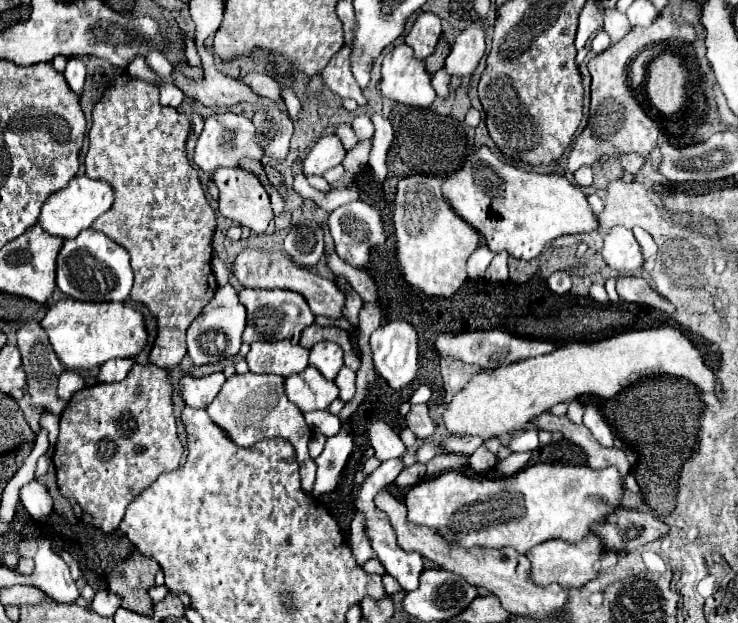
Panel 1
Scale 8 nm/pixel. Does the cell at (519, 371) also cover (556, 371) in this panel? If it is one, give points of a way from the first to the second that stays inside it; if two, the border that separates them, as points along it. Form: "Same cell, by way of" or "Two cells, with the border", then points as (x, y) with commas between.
Same cell, by way of (537, 370)

